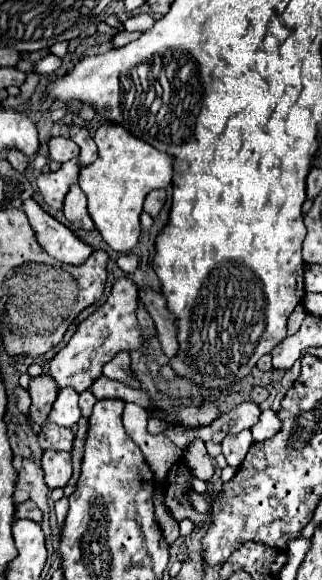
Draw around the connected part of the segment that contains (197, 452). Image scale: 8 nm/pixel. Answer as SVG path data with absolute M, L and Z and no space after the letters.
M193 439L185 447L185 461L187 467L203 481L209 481L213 475L213 461L205 449L205 443L201 439Z

